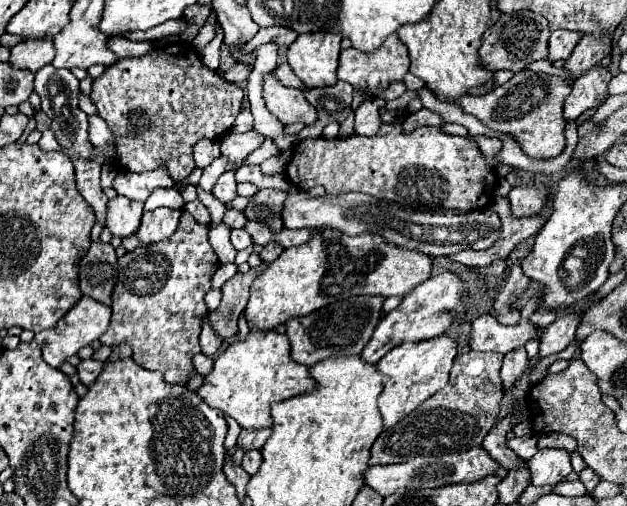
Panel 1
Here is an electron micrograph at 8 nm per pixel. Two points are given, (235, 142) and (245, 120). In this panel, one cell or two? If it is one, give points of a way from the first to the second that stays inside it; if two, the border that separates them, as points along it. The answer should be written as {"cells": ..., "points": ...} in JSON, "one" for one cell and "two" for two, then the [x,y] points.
{"cells":"two","points":[[231,132],[234,131],[235,133],[247,133],[248,131],[254,129]]}

